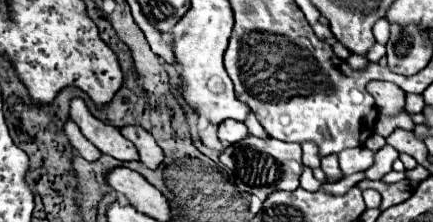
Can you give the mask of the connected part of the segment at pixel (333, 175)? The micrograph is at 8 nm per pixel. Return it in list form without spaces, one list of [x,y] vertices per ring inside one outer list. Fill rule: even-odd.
[[[326,156],[322,158],[322,166],[320,166],[326,174],[326,182],[338,182],[344,178],[344,174],[340,172],[340,166],[338,166],[338,156]]]

